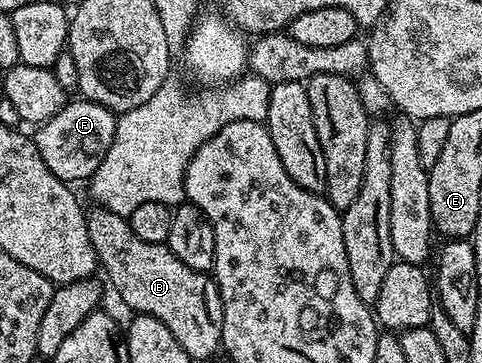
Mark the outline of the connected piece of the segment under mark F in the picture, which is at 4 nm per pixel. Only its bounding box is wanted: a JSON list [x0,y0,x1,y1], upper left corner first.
[32,99,118,183]

